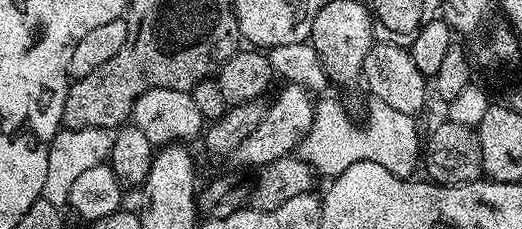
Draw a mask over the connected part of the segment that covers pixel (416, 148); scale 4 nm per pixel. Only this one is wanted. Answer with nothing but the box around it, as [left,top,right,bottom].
[296,97,420,179]

